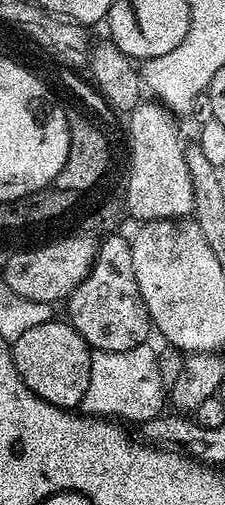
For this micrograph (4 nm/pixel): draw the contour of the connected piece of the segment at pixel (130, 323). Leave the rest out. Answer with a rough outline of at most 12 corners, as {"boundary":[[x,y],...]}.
{"boundary":[[122,234],[100,239],[66,319],[94,351],[133,350],[153,325]]}

